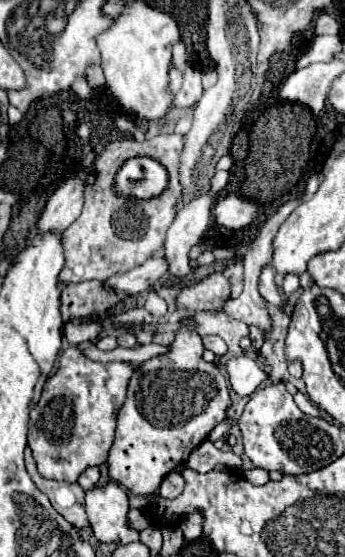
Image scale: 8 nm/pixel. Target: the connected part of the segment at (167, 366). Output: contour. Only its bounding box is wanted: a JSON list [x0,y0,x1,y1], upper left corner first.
[107,317,231,497]

